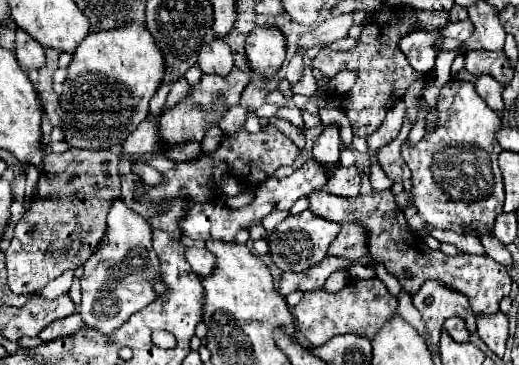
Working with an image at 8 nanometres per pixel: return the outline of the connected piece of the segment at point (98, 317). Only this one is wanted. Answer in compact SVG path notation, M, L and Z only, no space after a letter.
M114 199L108 213L106 237L102 239L98 251L84 263L82 303L78 307L84 325L98 329L104 335L114 333L114 329L124 325L130 315L156 299L152 289L152 281L156 279L160 279L160 275L158 257L152 249L150 225L142 215L128 209L122 199Z

